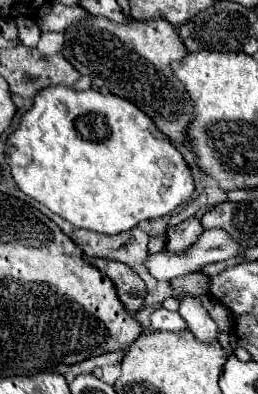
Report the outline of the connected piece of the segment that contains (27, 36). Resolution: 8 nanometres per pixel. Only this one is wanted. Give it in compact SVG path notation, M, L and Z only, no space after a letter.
M19 16L19 18L17 18L17 30L19 30L19 40L21 40L25 46L29 46L29 48L37 46L37 40L39 40L41 30L39 30L39 26L37 26L33 20L27 20L27 18Z

